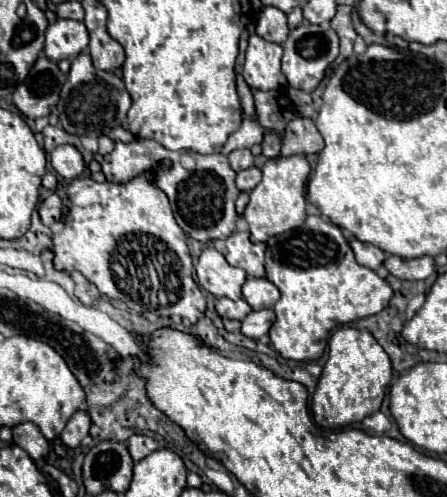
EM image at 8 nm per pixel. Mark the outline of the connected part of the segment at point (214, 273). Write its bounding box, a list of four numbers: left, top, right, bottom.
[195,246,245,300]

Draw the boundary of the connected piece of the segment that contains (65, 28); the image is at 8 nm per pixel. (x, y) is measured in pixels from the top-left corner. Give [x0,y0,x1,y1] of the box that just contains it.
[45,20,89,62]

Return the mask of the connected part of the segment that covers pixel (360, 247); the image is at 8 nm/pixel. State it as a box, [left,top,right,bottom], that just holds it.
[349,238,385,270]

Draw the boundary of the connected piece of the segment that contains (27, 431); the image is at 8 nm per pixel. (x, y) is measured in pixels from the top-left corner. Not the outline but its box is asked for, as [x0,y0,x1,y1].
[13,422,49,462]

